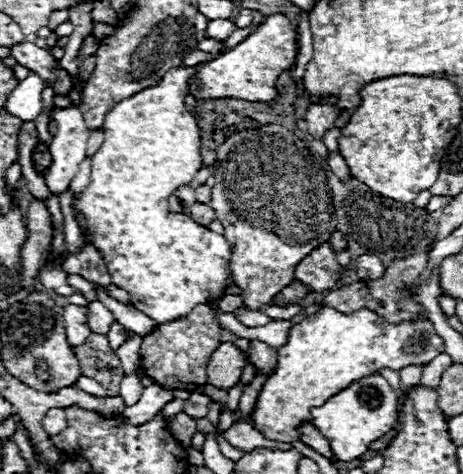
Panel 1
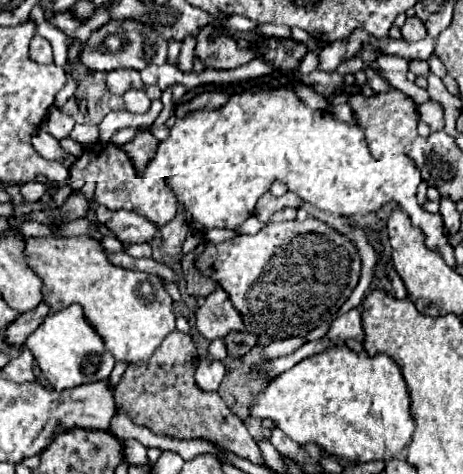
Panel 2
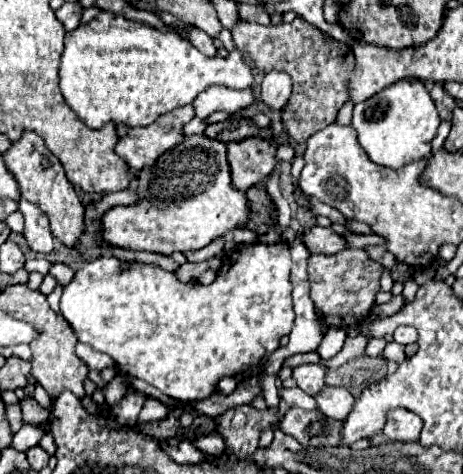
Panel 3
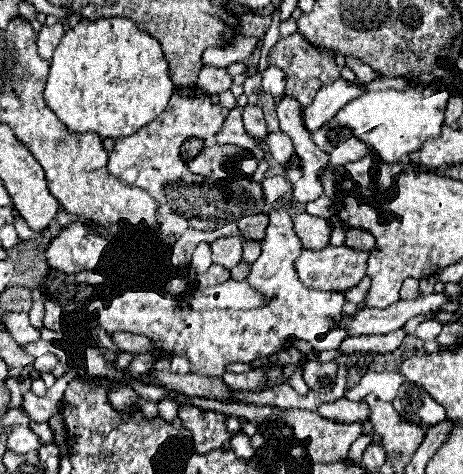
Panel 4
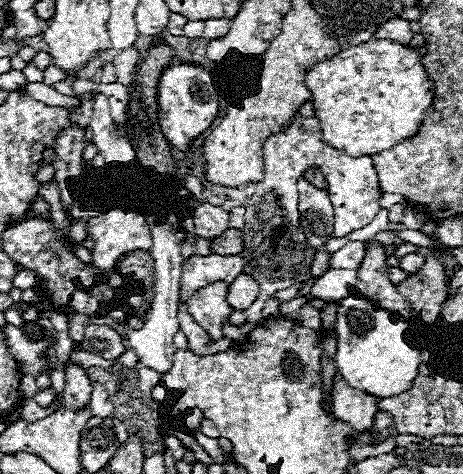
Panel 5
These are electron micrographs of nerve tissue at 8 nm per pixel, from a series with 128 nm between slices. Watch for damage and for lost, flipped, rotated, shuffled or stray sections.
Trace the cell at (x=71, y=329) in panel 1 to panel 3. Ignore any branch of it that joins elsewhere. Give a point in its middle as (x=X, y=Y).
(x=335, y=403)

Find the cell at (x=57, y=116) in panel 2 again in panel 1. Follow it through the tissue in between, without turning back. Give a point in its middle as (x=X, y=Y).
(x=130, y=389)

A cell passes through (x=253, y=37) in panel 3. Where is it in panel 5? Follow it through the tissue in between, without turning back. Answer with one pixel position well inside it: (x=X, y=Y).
(x=425, y=291)

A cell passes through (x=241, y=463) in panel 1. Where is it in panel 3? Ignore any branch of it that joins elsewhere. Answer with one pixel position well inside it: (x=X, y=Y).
(x=452, y=173)

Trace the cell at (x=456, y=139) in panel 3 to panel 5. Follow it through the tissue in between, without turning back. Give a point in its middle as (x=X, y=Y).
(x=446, y=467)

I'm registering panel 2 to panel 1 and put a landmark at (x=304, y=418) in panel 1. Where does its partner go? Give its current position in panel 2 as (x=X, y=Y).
(x=63, y=301)

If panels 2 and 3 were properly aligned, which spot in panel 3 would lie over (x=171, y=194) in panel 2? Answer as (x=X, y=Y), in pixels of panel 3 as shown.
(x=307, y=276)

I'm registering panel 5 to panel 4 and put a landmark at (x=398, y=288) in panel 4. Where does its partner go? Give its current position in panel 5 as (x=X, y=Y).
(x=205, y=400)

